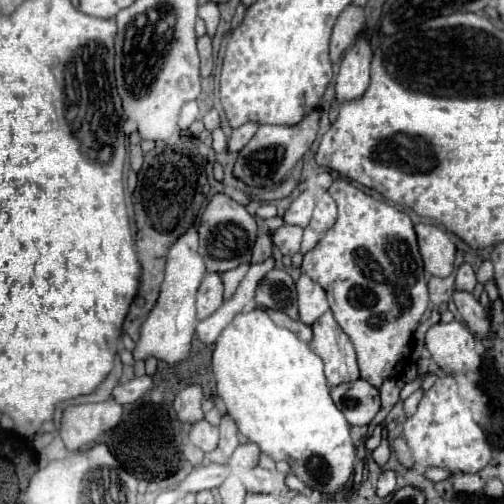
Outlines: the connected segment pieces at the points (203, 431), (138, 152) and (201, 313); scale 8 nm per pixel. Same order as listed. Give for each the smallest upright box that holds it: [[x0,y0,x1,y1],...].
[[188,419,218,451],[128,131,142,171],[196,273,222,319]]

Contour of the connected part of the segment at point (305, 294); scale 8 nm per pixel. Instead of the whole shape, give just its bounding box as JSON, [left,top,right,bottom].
[296,275,330,325]

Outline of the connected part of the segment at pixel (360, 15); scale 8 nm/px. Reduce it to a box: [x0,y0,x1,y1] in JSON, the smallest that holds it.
[330,5,364,63]

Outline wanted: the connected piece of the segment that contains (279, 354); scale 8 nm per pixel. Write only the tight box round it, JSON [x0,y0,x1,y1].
[212,307,356,497]

